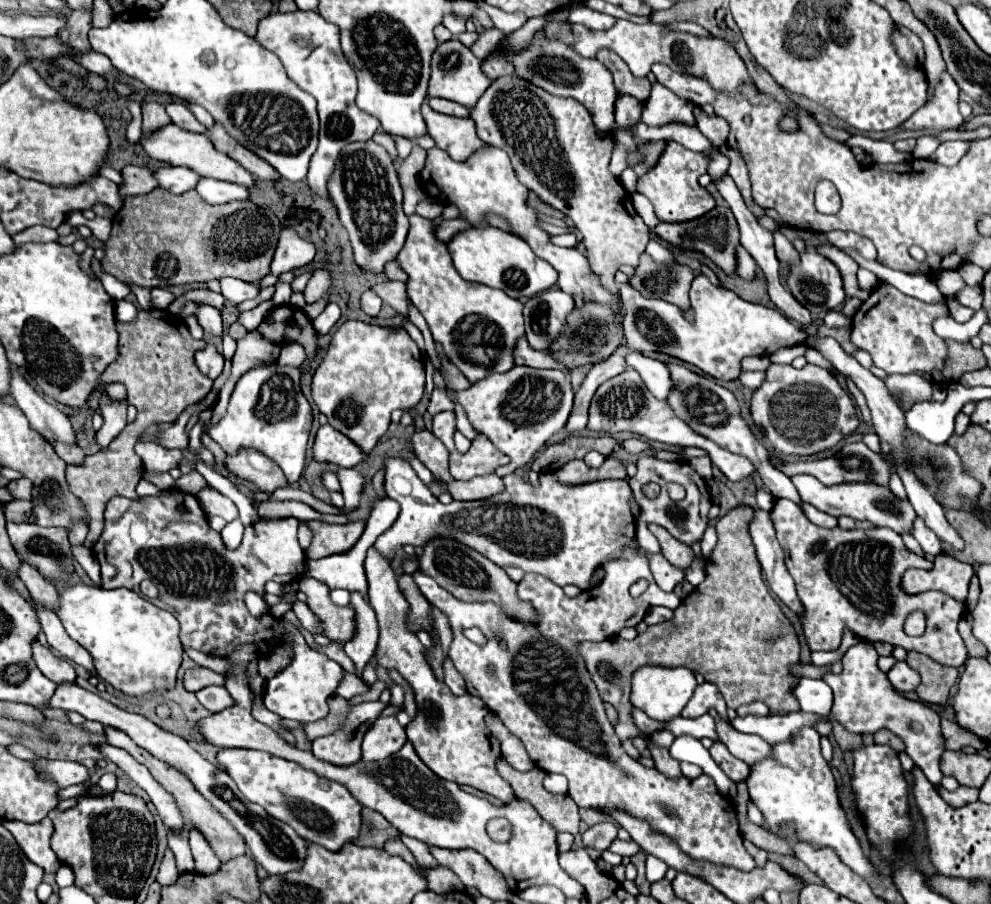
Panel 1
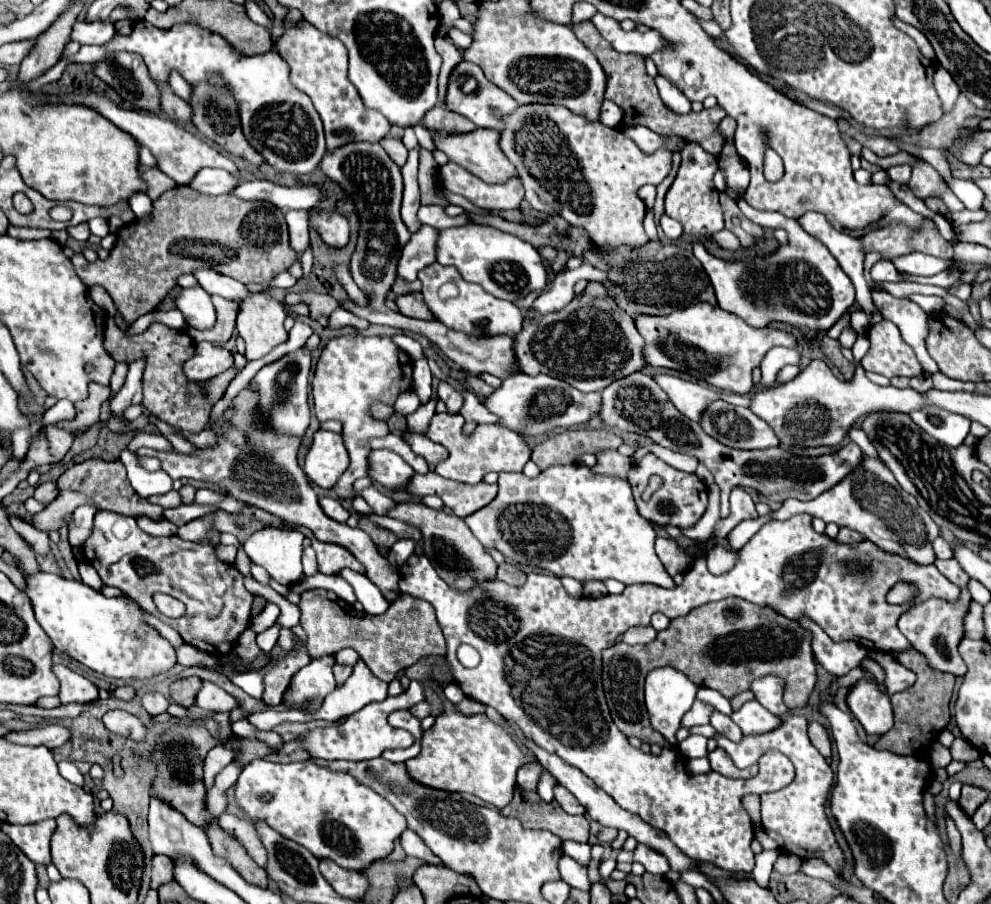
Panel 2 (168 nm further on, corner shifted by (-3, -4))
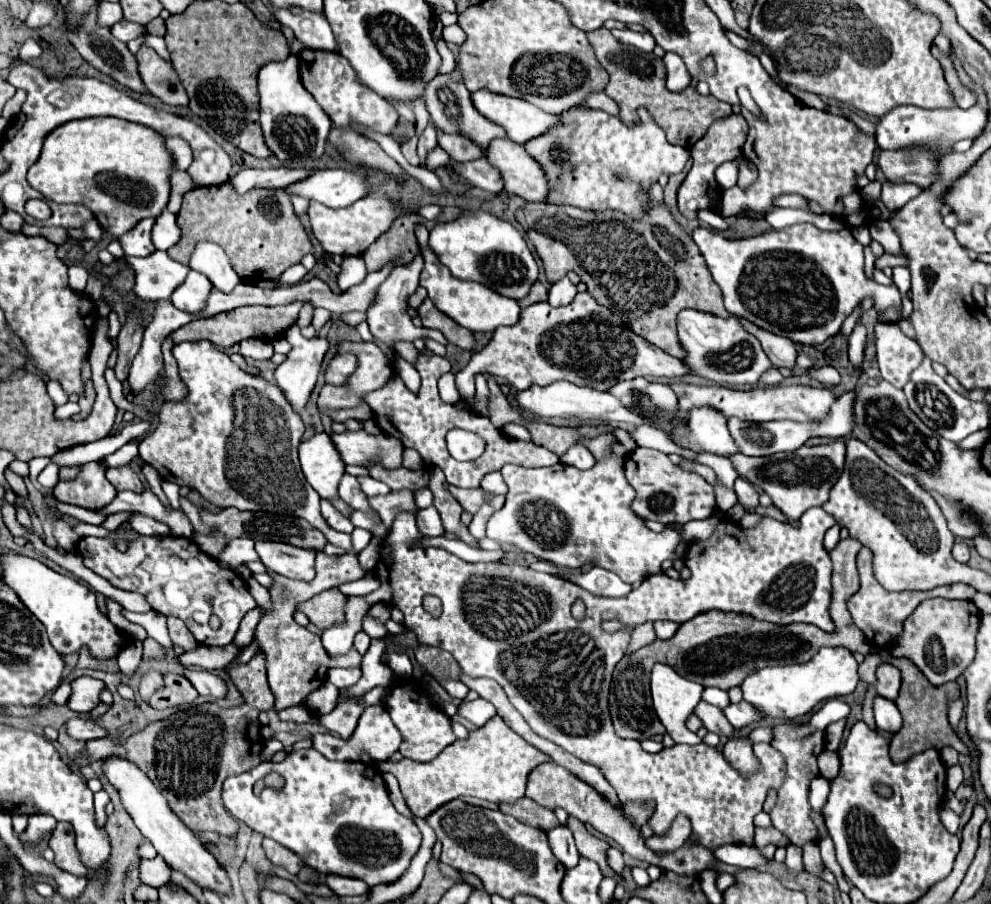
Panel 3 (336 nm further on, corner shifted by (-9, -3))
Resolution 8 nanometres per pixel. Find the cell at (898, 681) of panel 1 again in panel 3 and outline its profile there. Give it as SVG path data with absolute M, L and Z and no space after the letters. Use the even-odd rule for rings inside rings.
M879 665L877 669L877 683L875 683L875 691L879 697L885 697L889 701L895 701L899 695L899 687L901 687L901 675L899 671L895 671L895 667L891 665Z

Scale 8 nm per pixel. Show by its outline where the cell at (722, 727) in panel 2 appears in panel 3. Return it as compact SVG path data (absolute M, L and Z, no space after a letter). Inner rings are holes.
M701 701L701 703L695 707L693 713L701 719L701 723L703 723L703 727L705 727L707 731L717 733L719 737L731 737L731 735L735 735L735 729L727 723L727 719L723 719L721 709L717 709L717 707L713 707L713 705Z

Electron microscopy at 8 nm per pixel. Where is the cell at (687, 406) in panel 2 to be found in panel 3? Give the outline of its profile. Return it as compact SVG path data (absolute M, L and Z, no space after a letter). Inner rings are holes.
M701 407L699 411L691 411L689 419L691 437L670 439L681 449L689 449L695 453L713 453L721 457L731 457L739 453L739 447L735 445L727 423L719 411L711 411L707 407Z

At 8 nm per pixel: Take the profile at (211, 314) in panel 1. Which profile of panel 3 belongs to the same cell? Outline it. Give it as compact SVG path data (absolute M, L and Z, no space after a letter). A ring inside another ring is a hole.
M189 271L187 279L173 291L171 301L177 309L187 311L187 313L195 313L203 309L203 303L207 301L207 295L211 291L211 281L197 271Z

